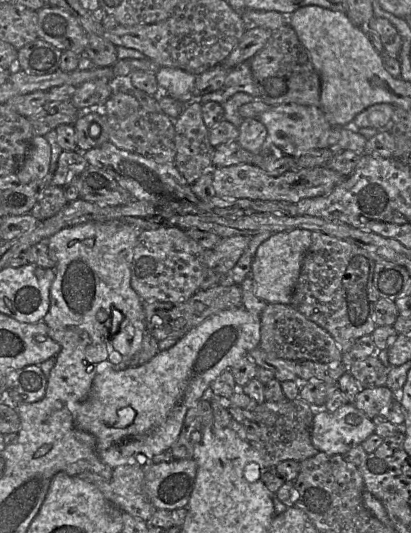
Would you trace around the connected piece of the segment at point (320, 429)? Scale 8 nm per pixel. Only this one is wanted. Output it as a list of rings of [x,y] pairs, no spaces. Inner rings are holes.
[[[348,403],[334,412],[326,410],[325,405],[316,406],[317,413],[313,418],[312,444],[319,452],[327,455],[345,455],[350,449],[361,444],[375,433],[375,424],[354,404]]]

